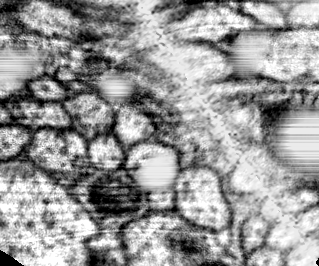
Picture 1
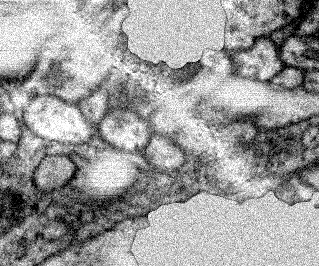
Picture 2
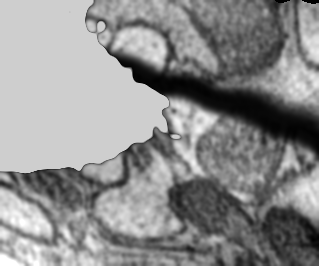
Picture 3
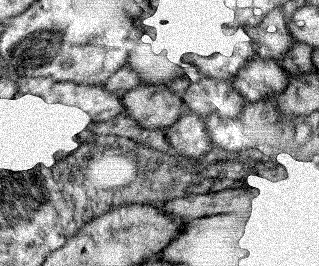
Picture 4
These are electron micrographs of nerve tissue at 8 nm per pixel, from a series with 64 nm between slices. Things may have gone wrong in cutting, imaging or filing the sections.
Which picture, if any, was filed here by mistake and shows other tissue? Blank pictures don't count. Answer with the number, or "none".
3

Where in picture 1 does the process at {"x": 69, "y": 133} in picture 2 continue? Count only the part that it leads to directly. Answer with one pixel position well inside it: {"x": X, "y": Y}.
{"x": 199, "y": 200}

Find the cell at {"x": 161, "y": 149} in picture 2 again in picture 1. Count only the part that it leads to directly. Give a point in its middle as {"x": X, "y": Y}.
{"x": 131, "y": 124}

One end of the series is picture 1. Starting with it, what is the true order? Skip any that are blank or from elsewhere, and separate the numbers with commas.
1, 4, 2

